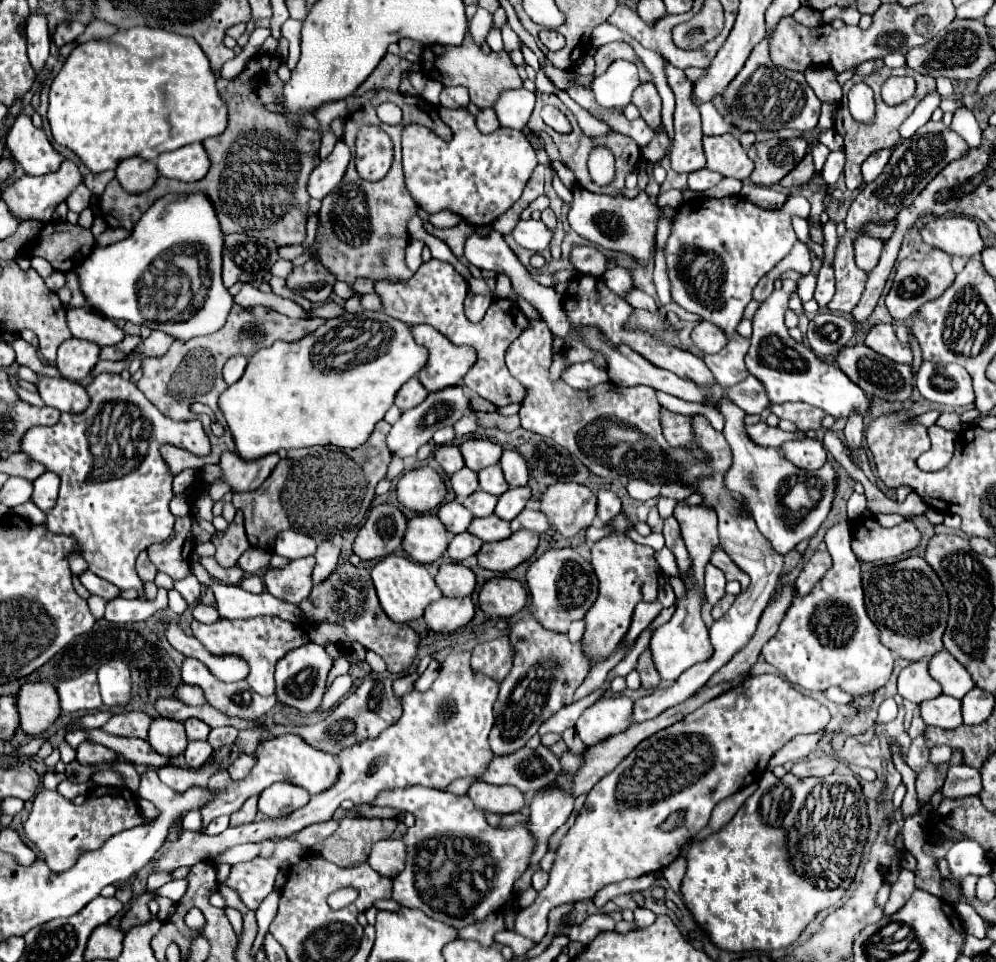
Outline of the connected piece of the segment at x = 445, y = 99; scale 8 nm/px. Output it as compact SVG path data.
M444 87L440 93L440 105L448 109L460 109L470 103L466 87Z

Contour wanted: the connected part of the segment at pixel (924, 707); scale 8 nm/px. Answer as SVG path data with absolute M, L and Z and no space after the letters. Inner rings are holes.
M940 695L936 699L920 703L922 719L926 725L936 725L942 729L956 729L960 727L962 721L962 705L954 697Z

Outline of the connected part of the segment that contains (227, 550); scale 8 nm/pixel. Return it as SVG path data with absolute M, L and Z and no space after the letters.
M240 511L236 513L234 521L224 533L216 533L212 537L212 543L216 545L216 561L222 567L234 567L238 563L244 551L250 549L250 543L244 533L244 519Z

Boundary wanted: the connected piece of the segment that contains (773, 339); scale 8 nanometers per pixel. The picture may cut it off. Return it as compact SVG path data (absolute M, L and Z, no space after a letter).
M786 279L780 291L774 291L756 311L752 325L752 345L746 355L746 369L754 375L766 389L766 395L772 403L802 401L814 407L824 409L832 417L848 417L850 409L858 409L862 415L868 409L870 399L858 389L836 365L820 363L818 357L802 343L794 341L788 335L784 325L784 313L788 309L790 295L796 291L796 281Z

